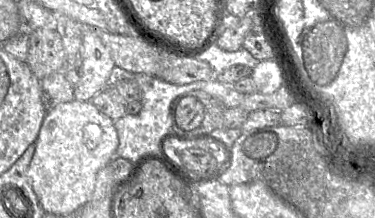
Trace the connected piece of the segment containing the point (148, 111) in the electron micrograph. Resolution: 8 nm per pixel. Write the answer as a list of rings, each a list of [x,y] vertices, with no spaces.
[[[114,67],[110,74],[112,80],[134,80],[142,91],[142,108],[136,115],[126,114],[114,122],[118,135],[116,157],[122,157],[136,164],[152,155],[159,154],[161,146],[172,133],[171,103],[179,96],[193,91],[191,84],[175,85],[165,82],[155,76],[144,73],[132,73],[119,67]]]

